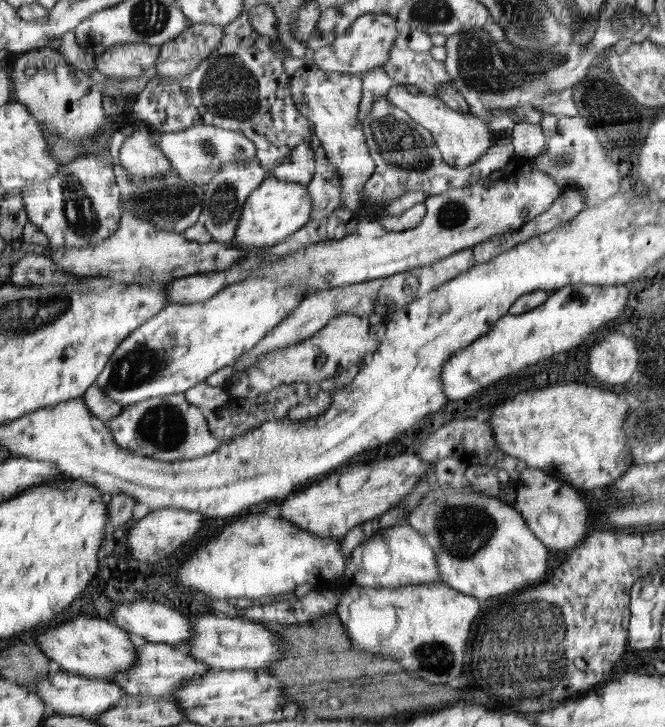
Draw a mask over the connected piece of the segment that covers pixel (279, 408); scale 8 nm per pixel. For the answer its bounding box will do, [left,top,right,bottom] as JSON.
[203,382,310,439]

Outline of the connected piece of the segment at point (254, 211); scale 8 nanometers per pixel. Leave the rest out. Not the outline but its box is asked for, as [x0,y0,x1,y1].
[235,178,313,249]

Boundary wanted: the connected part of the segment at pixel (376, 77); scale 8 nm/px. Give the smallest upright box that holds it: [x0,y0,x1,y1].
[358,67,394,121]

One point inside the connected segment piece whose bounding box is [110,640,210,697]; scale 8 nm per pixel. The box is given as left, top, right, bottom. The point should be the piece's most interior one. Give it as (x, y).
(160, 668)

